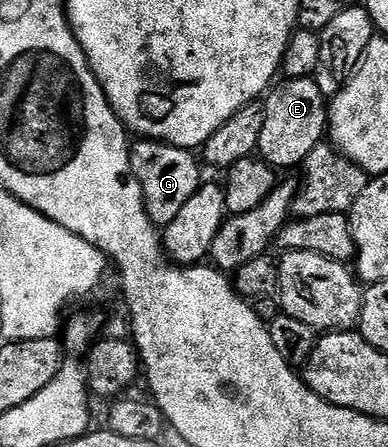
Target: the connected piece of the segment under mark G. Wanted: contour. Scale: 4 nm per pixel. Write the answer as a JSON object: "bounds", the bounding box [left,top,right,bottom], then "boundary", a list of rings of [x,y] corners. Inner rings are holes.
{"bounds":[129,138,203,230],"boundary":[[[141,138],[132,145],[129,154],[131,170],[143,190],[147,214],[158,229],[164,230],[168,224],[175,222],[179,210],[183,210],[183,205],[191,198],[191,194],[201,188],[203,164],[198,157],[197,161],[193,156],[196,155],[190,149],[164,144],[161,140]]]}

